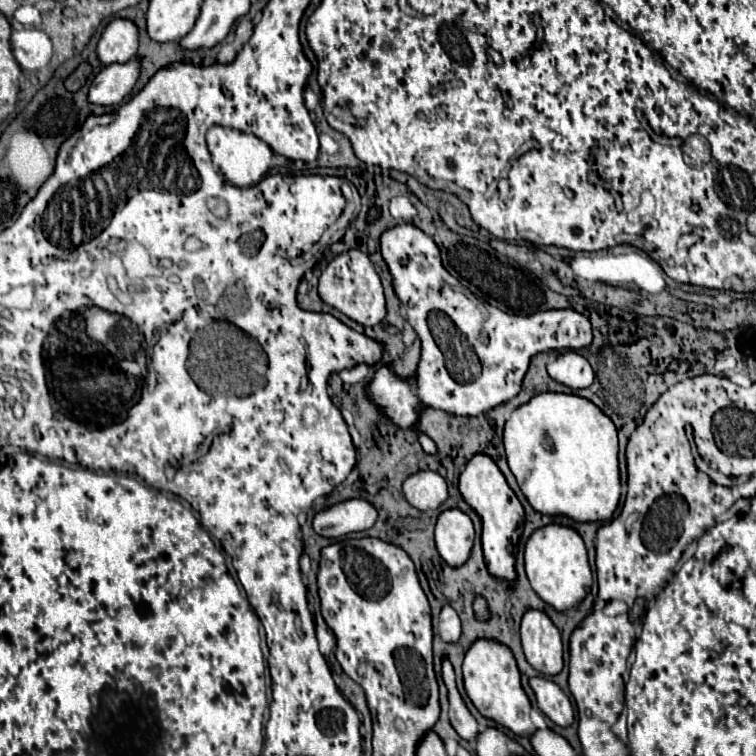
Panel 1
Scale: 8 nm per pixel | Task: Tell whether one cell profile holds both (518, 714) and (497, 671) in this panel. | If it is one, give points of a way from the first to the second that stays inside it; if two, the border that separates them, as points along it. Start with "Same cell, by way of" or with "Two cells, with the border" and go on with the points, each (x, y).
Same cell, by way of (508, 694)

